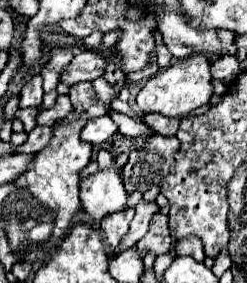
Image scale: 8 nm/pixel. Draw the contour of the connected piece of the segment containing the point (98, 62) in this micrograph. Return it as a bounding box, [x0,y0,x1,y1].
[59,51,107,85]

